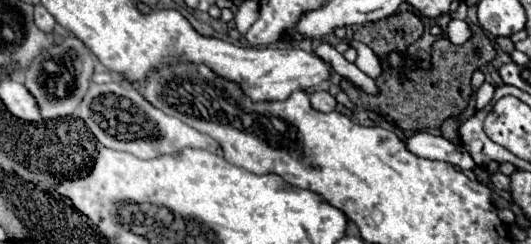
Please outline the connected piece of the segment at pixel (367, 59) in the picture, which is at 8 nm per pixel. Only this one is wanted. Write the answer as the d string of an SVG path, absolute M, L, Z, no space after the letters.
M350 42L350 46L358 52L358 60L356 60L356 66L368 74L370 78L378 78L382 68L380 68L380 62L378 62L378 56L362 42Z

